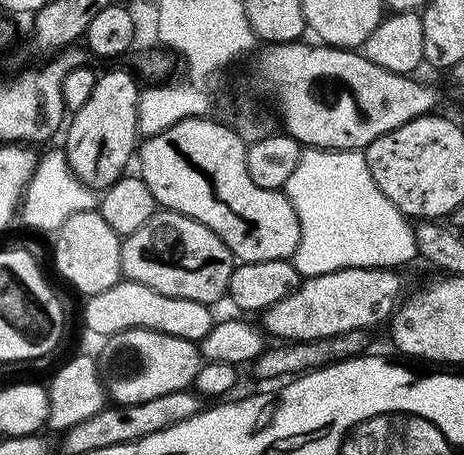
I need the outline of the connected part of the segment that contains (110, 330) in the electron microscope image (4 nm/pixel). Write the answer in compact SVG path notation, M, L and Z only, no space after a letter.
M121 279L105 291L90 294L86 301L83 321L88 331L96 333L100 339L112 337L126 329L152 329L198 343L205 335L209 335L213 324L212 306L202 305L193 299L173 299L173 295L161 295L161 291L153 291L153 287L126 279Z

